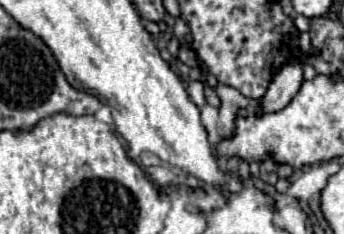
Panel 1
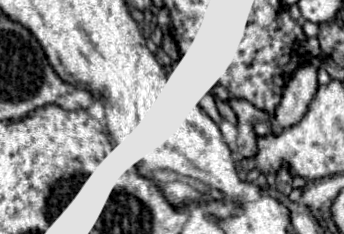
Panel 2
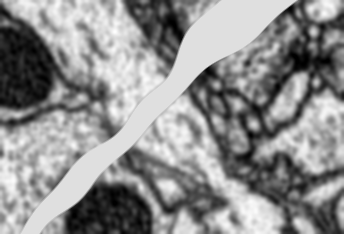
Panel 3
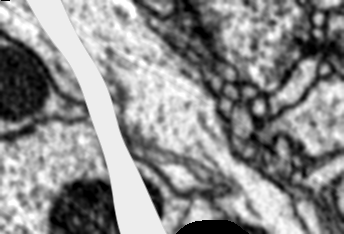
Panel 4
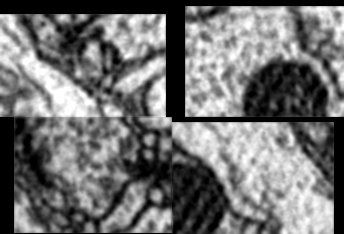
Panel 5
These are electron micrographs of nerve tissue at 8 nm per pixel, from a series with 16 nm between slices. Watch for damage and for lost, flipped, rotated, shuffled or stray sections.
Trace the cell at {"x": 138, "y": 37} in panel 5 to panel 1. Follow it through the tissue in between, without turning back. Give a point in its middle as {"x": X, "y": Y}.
{"x": 325, "y": 122}

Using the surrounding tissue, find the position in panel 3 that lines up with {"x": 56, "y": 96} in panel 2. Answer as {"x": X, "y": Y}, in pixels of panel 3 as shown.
{"x": 61, "y": 98}

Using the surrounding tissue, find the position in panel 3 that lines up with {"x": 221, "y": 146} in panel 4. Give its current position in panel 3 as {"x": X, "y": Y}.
{"x": 216, "y": 163}

